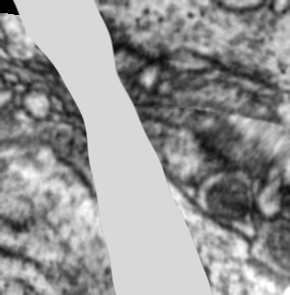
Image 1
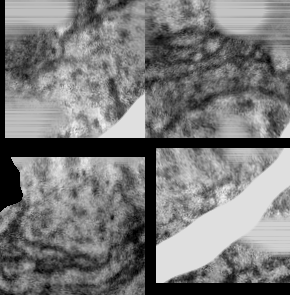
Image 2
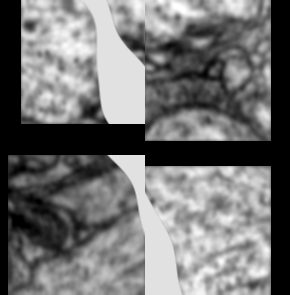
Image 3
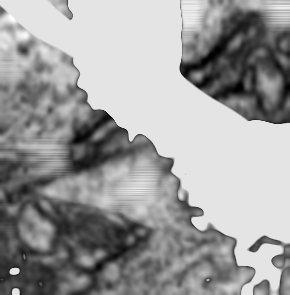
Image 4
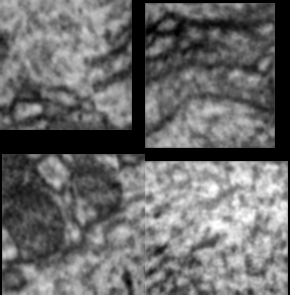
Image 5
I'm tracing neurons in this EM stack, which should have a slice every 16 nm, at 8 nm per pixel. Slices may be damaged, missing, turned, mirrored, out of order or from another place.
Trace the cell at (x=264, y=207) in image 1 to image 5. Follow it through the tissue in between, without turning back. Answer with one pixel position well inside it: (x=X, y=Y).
(x=52, y=171)

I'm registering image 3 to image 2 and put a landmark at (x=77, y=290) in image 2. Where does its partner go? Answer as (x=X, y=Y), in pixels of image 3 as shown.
(x=25, y=193)

